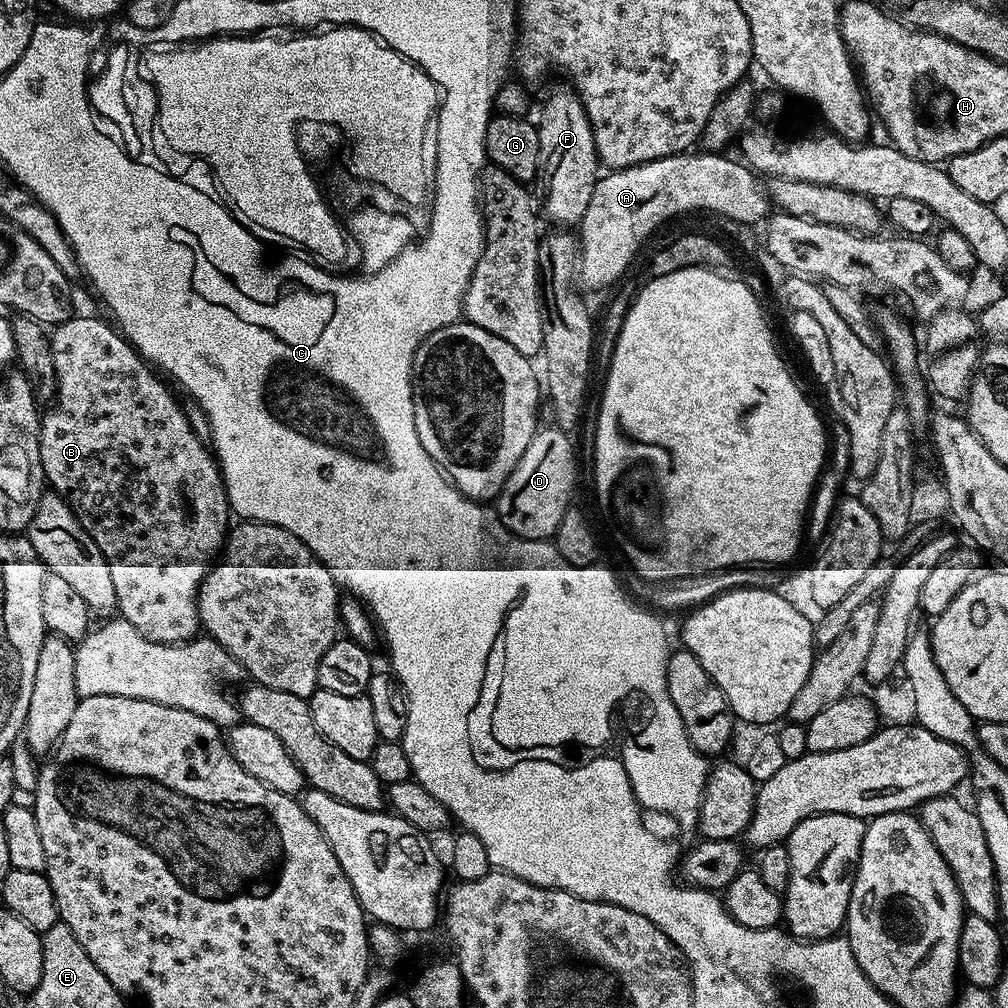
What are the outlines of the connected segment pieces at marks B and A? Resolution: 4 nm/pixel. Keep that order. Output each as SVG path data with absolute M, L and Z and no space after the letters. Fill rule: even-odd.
M76 314L51 329L56 395L50 404L52 409L43 413L40 422L44 479L47 487L72 508L78 522L105 556L114 580L116 607L123 620L150 642L183 644L191 641L201 627L200 580L188 580L188 568L196 568L197 577L204 577L217 559L218 550L223 549L230 531L228 492L213 453L208 451L200 456L205 441L194 434L182 404L180 408L171 390L163 384L165 381L104 320ZM199 460L201 484L188 484L188 472L195 470ZM188 496L200 496L201 506L208 508L213 545L188 544ZM168 627L176 629L152 632L155 628Z
M692 150L679 156L667 156L629 168L617 168L609 171L609 176L601 175L594 186L594 194L590 194L590 206L586 206L586 214L578 225L578 240L582 245L582 255L578 260L579 283L585 289L611 289L625 275L623 272L631 266L636 251L644 244L644 239L663 220L680 216L683 212L717 212L718 215L724 216L725 221L759 225L769 215L770 201L762 184L756 181L759 180L757 173L737 160L731 160L728 154Z

